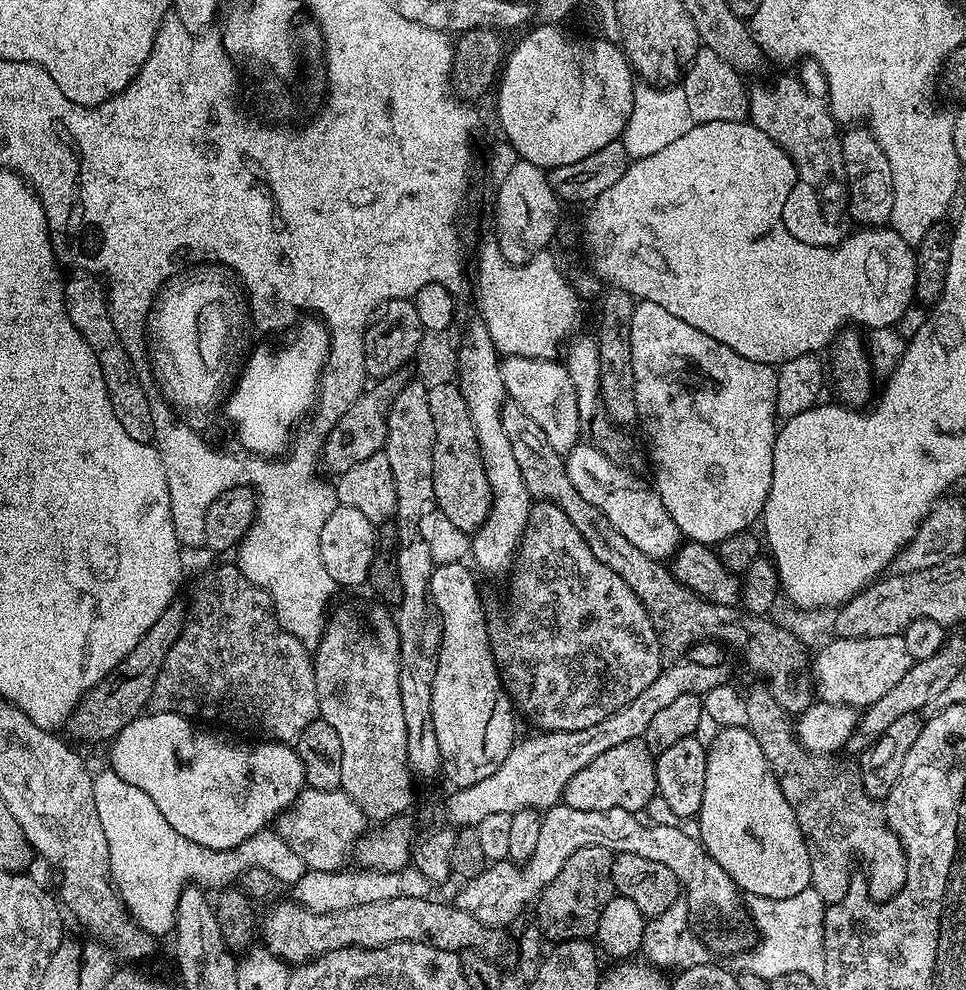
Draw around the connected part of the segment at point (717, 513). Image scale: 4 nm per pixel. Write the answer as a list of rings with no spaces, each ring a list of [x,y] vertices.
[[[645,300],[637,303],[634,318],[630,322],[630,354],[634,357],[634,394],[636,395],[636,420],[648,439],[648,452],[652,455],[652,472],[656,475],[654,491],[660,497],[662,506],[674,518],[681,537],[687,538],[693,544],[718,546],[726,538],[739,532],[747,532],[752,523],[759,521],[764,514],[766,498],[770,494],[770,482],[774,474],[774,442],[778,431],[776,414],[776,395],[778,394],[778,378],[776,368],[762,362],[750,362],[750,358],[742,358],[742,354],[734,354],[730,346],[722,346],[710,338],[710,334],[702,334],[694,326],[682,322],[682,318],[674,318],[674,314],[666,311],[666,306],[657,306],[654,302]]]

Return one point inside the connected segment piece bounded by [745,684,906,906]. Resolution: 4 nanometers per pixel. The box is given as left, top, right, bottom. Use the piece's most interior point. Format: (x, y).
(838, 820)

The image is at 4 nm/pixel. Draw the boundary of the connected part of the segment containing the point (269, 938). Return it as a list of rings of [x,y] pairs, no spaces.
[[[428,896],[422,898],[389,898],[387,902],[369,902],[367,906],[353,906],[351,910],[338,910],[330,914],[318,914],[314,910],[306,910],[291,898],[285,898],[281,904],[273,903],[265,916],[262,916],[262,944],[289,966],[307,964],[309,960],[317,960],[322,954],[330,954],[343,948],[381,948],[394,942],[422,942],[426,946],[434,946],[438,950],[450,950],[454,953],[481,952],[483,956],[497,958],[504,952],[504,932],[499,928],[491,928],[469,912],[458,906],[452,908],[448,904],[439,904]]]

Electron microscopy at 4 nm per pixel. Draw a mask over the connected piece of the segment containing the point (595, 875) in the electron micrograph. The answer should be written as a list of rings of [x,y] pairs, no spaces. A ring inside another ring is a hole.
[[[586,846],[582,850],[574,850],[570,858],[558,870],[558,878],[541,890],[535,901],[538,927],[549,941],[586,940],[595,933],[598,918],[602,918],[602,910],[606,910],[606,902],[614,895],[612,886],[612,858],[614,853],[602,846]]]

